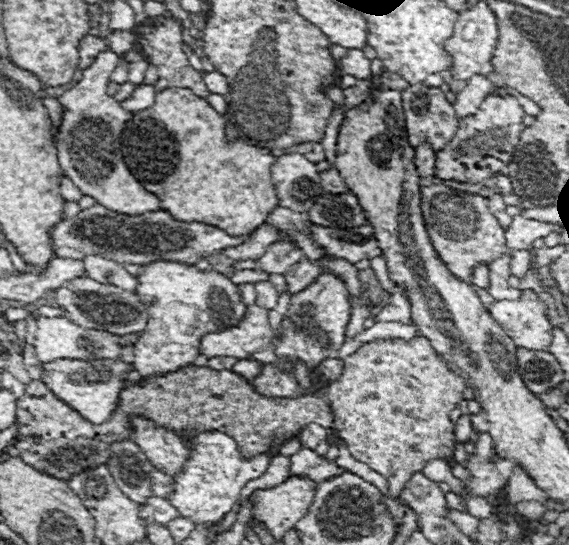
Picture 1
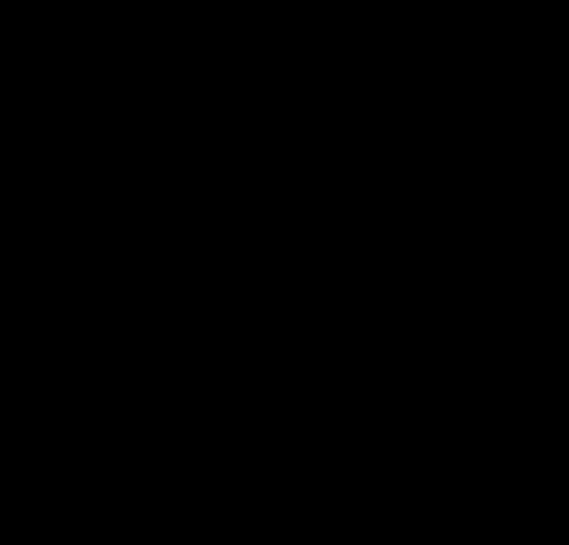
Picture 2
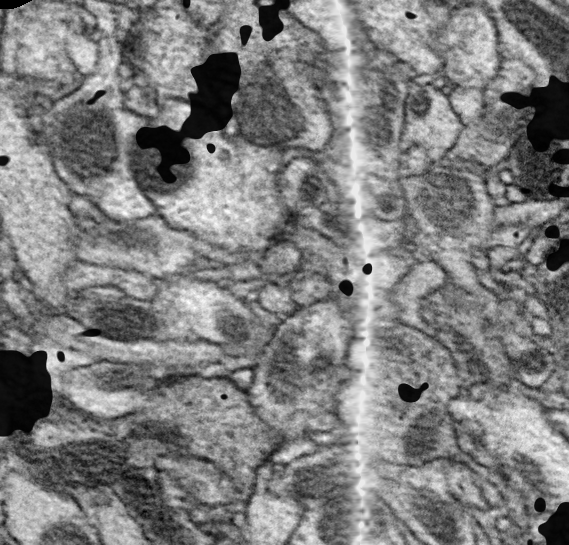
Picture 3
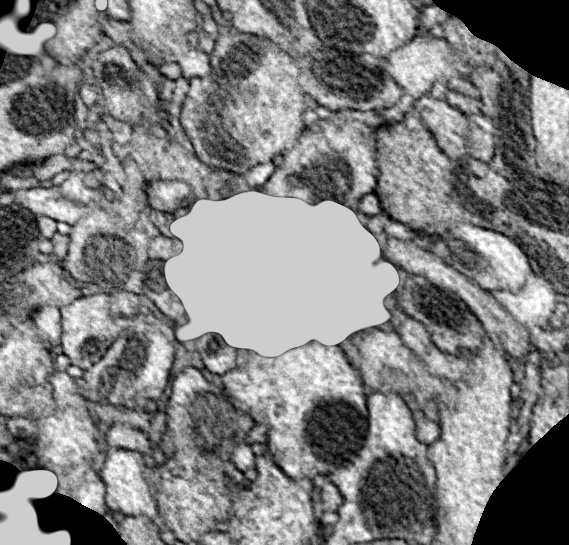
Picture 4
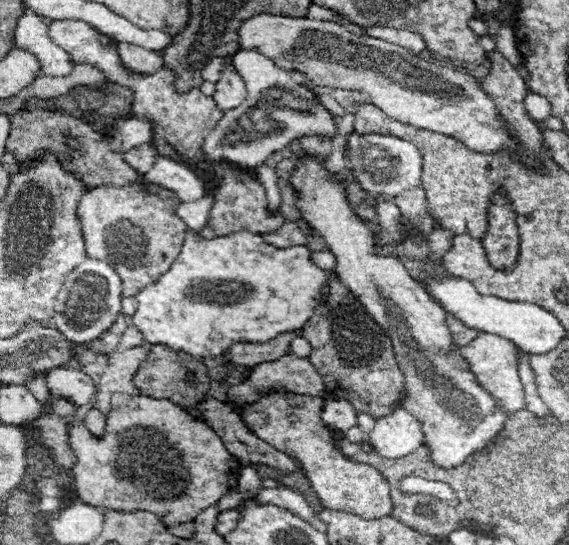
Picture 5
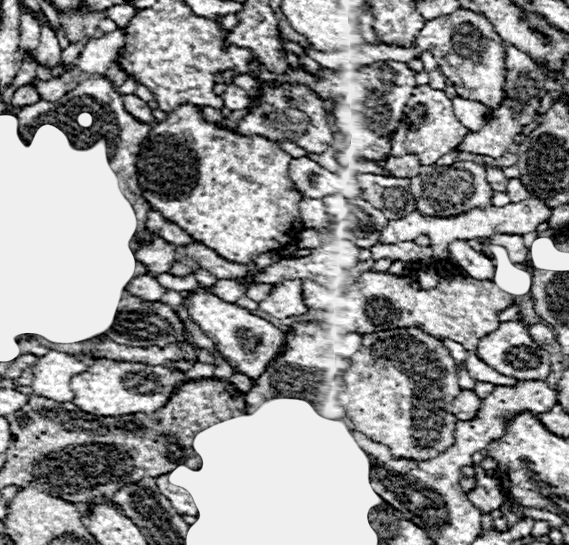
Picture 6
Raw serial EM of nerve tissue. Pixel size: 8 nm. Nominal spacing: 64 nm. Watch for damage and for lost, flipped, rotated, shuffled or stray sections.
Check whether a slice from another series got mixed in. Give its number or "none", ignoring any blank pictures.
5

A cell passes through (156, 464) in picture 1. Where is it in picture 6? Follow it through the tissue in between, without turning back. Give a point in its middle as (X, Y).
(427, 491)

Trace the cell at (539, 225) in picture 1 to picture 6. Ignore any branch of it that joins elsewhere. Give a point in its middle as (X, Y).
(511, 246)

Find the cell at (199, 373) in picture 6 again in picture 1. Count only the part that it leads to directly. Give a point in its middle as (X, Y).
(222, 363)

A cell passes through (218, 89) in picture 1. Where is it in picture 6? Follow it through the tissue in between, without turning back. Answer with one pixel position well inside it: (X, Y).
(234, 99)

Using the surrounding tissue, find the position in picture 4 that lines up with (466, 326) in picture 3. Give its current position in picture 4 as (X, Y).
(154, 133)

